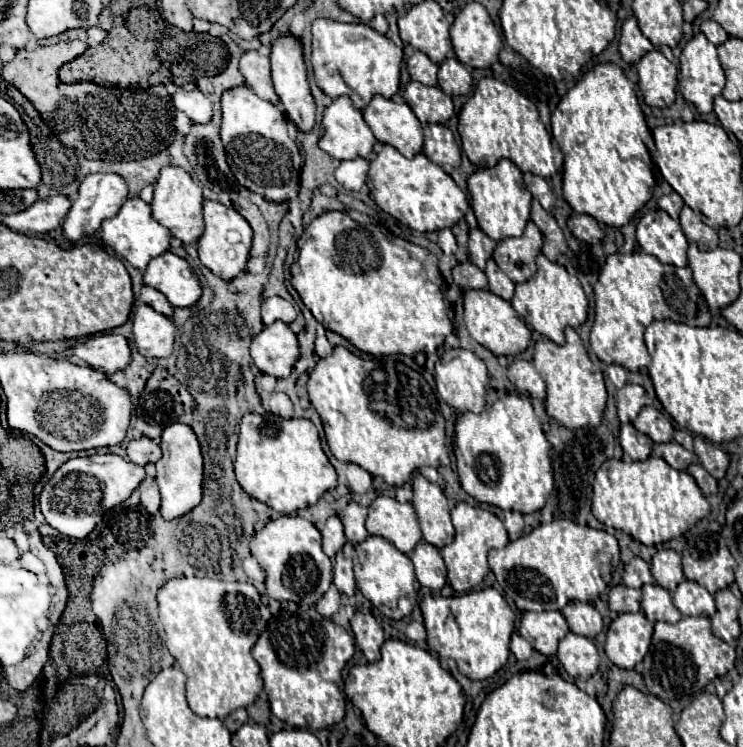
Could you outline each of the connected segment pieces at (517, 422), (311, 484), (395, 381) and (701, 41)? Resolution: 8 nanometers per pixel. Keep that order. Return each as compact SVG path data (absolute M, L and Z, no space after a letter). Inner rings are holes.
M488 391L486 407L482 413L474 415L474 413L466 411L458 419L456 439L454 439L454 455L456 455L460 485L478 503L494 505L500 509L512 509L518 513L534 513L544 507L550 491L554 489L550 443L548 443L546 435L542 433L540 421L534 415L528 395Z
M248 413L240 421L240 439L238 439L238 457L234 461L236 481L240 487L254 499L266 503L278 513L294 515L300 509L316 505L318 499L336 487L336 469L322 451L318 429L308 419L282 419L276 415L256 415Z
M336 347L332 355L320 359L310 371L308 397L320 415L324 425L326 441L332 455L344 463L356 463L374 477L382 477L388 485L404 485L410 481L412 473L424 465L446 467L450 465L450 455L446 451L444 417L432 387L426 379L412 367L416 365L412 357L392 355L378 361L362 359L350 353L346 347Z
M704 33L694 35L680 55L680 91L698 113L712 113L712 101L726 83L716 47Z

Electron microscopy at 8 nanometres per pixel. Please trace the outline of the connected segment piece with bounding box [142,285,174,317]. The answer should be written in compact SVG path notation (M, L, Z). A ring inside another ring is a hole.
M150 285L142 287L142 301L146 305L150 305L152 309L156 309L158 313L164 313L168 317L174 313L174 307L166 301L166 297L162 297L162 293L158 293L158 289L150 289Z

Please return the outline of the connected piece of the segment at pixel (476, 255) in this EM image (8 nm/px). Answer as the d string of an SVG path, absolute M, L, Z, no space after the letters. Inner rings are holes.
M480 229L470 231L470 241L468 241L468 253L470 253L470 261L474 265L478 265L478 269L486 267L486 261L492 257L496 243L484 235Z

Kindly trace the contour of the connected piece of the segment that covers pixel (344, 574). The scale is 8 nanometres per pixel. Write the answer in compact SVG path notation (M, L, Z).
M346 543L344 549L336 555L334 581L332 581L338 587L338 591L348 597L352 597L356 591L356 583L354 583L354 575L352 575L352 555L354 555L354 549L350 543Z

